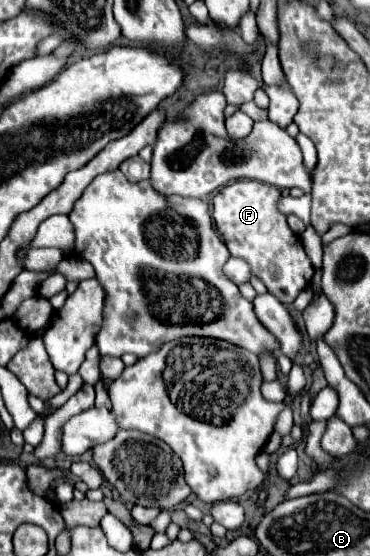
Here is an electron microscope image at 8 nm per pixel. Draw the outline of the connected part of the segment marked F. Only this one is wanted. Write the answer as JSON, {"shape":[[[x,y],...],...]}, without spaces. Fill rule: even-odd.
{"shape":[[[237,180],[215,194],[213,220],[229,254],[247,260],[251,274],[267,286],[267,292],[283,300],[283,304],[291,304],[297,294],[309,286],[315,268],[305,254],[301,236],[297,236],[285,216],[277,212],[275,202],[279,196],[281,192],[275,186],[259,184],[257,180]]]}

